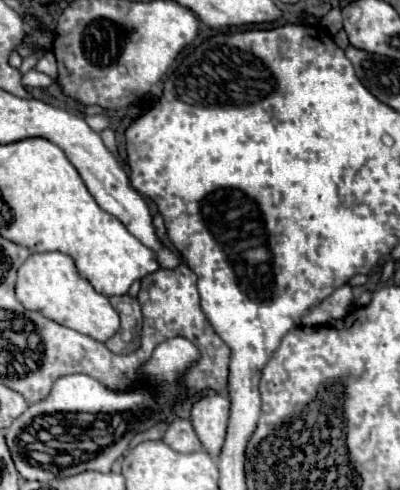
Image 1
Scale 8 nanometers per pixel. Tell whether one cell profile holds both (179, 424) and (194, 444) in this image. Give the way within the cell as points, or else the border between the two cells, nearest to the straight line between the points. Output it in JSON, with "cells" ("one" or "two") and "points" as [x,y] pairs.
{"cells":"one","points":[[190,431]]}

